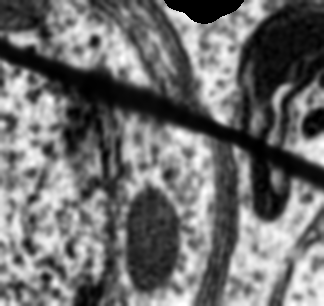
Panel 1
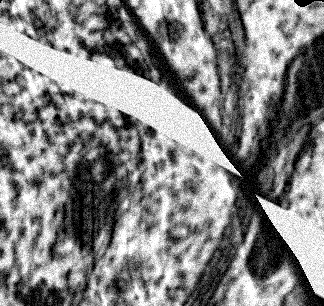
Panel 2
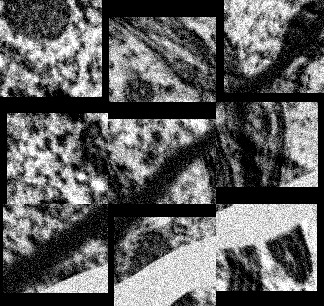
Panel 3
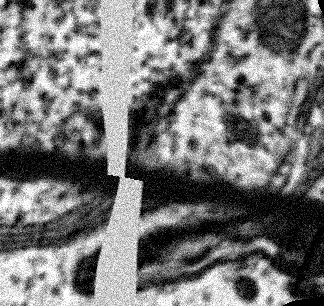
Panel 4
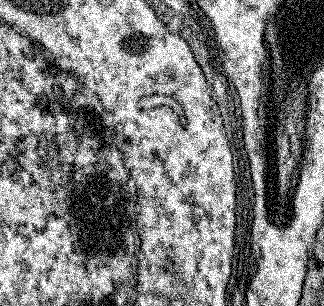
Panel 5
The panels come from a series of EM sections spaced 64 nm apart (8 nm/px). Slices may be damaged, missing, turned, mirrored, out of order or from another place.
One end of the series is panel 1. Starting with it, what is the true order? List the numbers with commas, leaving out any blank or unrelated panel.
1, 4, 3, 2, 5

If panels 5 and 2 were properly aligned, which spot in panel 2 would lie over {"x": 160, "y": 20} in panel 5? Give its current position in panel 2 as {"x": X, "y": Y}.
{"x": 199, "y": 17}

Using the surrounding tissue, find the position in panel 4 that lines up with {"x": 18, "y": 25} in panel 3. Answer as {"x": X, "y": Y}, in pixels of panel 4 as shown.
{"x": 262, "y": 0}

